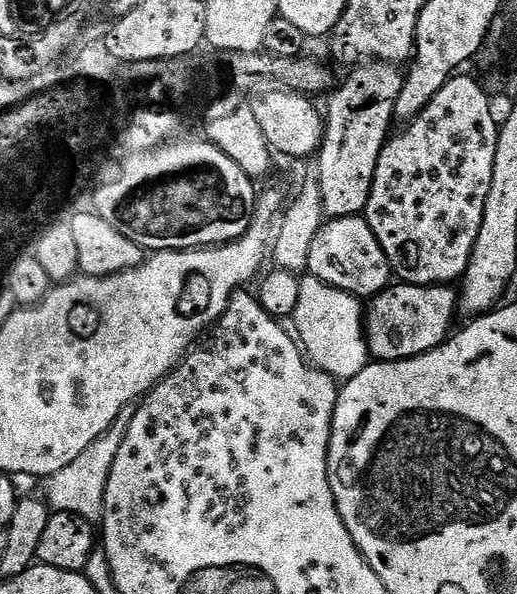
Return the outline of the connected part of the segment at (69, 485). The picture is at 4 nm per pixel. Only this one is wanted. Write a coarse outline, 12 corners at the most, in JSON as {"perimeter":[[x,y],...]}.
{"perimeter":[[136,402],[61,473],[46,476],[52,512],[102,520],[109,473]]}

